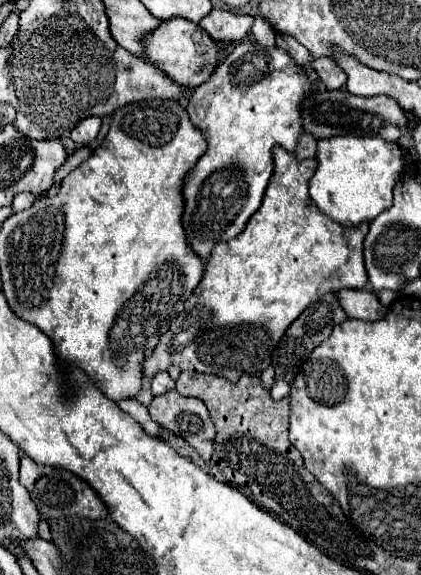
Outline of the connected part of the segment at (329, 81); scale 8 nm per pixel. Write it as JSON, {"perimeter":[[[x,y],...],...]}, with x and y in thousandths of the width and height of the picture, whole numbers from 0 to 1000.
{"perimeter":[[[762,99],[762,103],[748,103],[743,110],[734,110],[748,123],[753,123],[753,130],[762,134],[762,141],[767,141],[767,148],[781,155],[781,158],[791,158],[791,155],[805,155],[819,141],[824,141],[824,134],[819,134],[819,127],[810,123],[810,117],[786,103],[786,99]]]}

